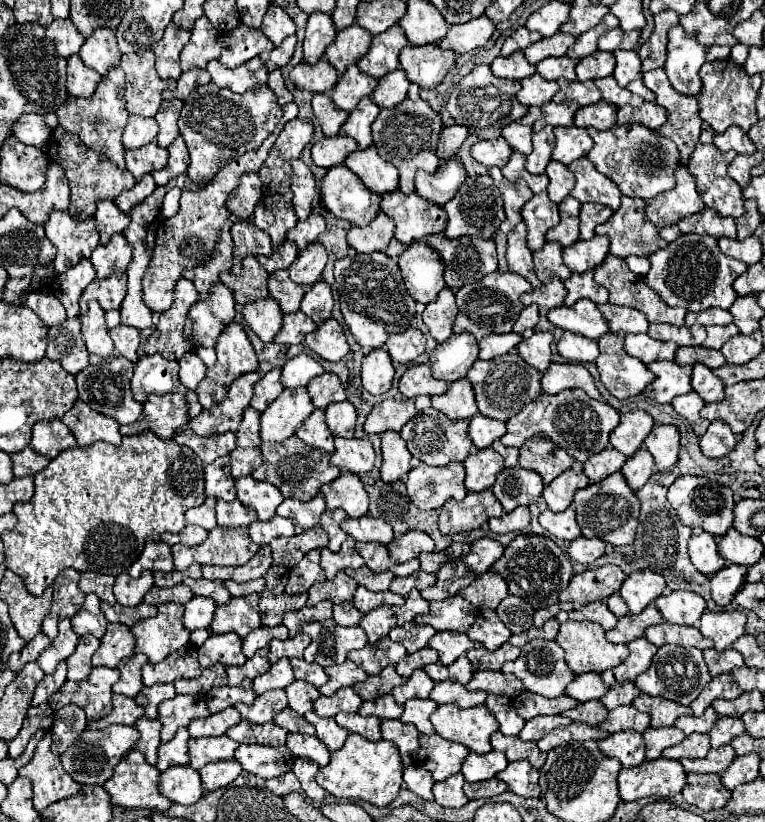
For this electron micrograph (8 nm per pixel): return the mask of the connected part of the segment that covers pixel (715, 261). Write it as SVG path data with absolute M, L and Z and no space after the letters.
M697 233L677 237L665 249L651 255L649 261L651 271L645 275L645 283L649 283L667 305L683 307L687 311L703 311L709 307L729 309L737 299L733 281L747 271L745 263L729 259L719 251L715 237Z

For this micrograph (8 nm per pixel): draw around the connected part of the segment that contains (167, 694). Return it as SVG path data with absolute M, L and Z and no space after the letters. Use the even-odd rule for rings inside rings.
M159 683L159 685L143 687L141 693L135 697L135 703L141 705L141 707L145 707L145 715L147 715L149 719L155 719L155 717L157 717L157 705L159 705L161 701L165 701L165 699L173 699L175 695L177 695L177 693L175 693L173 683L169 683L169 685Z

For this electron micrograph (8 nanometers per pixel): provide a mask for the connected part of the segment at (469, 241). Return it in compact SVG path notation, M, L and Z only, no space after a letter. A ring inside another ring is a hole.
M427 235L425 243L441 255L441 259L445 263L445 281L451 289L459 289L465 283L473 283L473 281L481 279L483 275L497 271L497 251L495 251L493 239L477 239L477 237L449 239L445 235Z

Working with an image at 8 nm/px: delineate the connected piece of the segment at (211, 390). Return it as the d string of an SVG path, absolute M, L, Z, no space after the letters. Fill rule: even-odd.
M231 323L231 327L225 327L225 331L221 333L221 339L217 339L215 351L217 351L217 363L207 369L205 379L199 383L199 387L195 391L197 397L199 397L199 403L203 405L203 409L211 409L213 405L221 403L227 397L229 385L233 383L233 379L237 379L243 373L251 373L251 371L259 369L255 349L253 349L251 341L247 339L247 335L245 335L245 331L239 323Z

